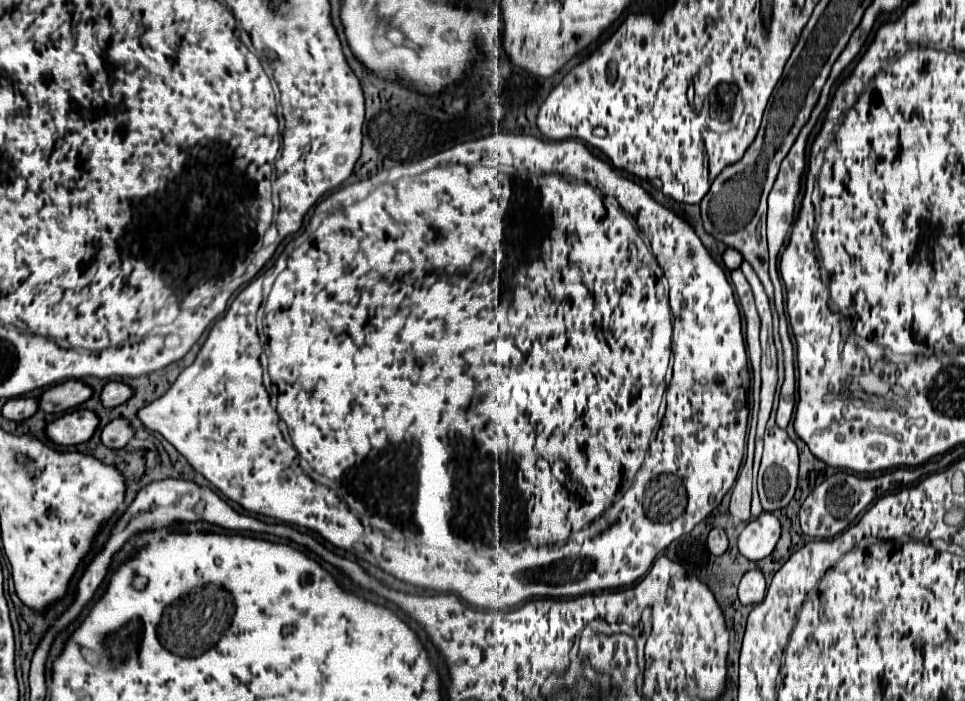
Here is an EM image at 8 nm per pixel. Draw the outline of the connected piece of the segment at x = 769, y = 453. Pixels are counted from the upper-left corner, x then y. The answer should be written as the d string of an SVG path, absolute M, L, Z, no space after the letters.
M773 420L767 426L765 432L765 452L761 460L761 470L759 474L767 474L769 468L781 468L787 472L791 492L797 486L797 474L799 474L799 450L797 444L789 438L785 430L781 430Z

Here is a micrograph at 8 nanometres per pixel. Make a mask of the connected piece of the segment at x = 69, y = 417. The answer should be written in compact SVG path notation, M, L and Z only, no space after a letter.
M79 408L55 418L47 426L47 436L59 446L75 446L87 442L99 426L99 416L93 410Z

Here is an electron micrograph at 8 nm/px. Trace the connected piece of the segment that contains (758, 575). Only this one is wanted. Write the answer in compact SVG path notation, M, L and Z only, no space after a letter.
M749 570L739 584L739 600L743 606L759 604L765 598L765 578L761 570Z

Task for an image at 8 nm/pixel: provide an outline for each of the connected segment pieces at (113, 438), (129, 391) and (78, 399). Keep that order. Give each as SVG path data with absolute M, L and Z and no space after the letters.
M117 418L101 430L101 442L107 448L125 448L131 438L133 438L133 428L131 422L125 418Z
M111 380L105 384L105 388L101 392L101 402L103 402L103 406L113 408L113 406L125 404L131 396L133 396L133 388L129 384L119 382L119 380Z
M67 380L61 384L51 386L43 392L39 408L49 414L59 414L65 410L71 410L75 406L81 406L93 396L93 388L87 386L81 380Z

